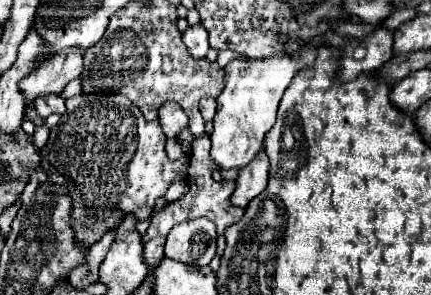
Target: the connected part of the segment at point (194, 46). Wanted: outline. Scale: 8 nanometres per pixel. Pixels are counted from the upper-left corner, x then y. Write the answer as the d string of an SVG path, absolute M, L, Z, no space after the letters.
M191 25L191 27L183 33L183 41L185 41L189 53L191 53L195 59L205 57L207 49L209 49L209 35L207 35L205 27L201 27L201 25Z

